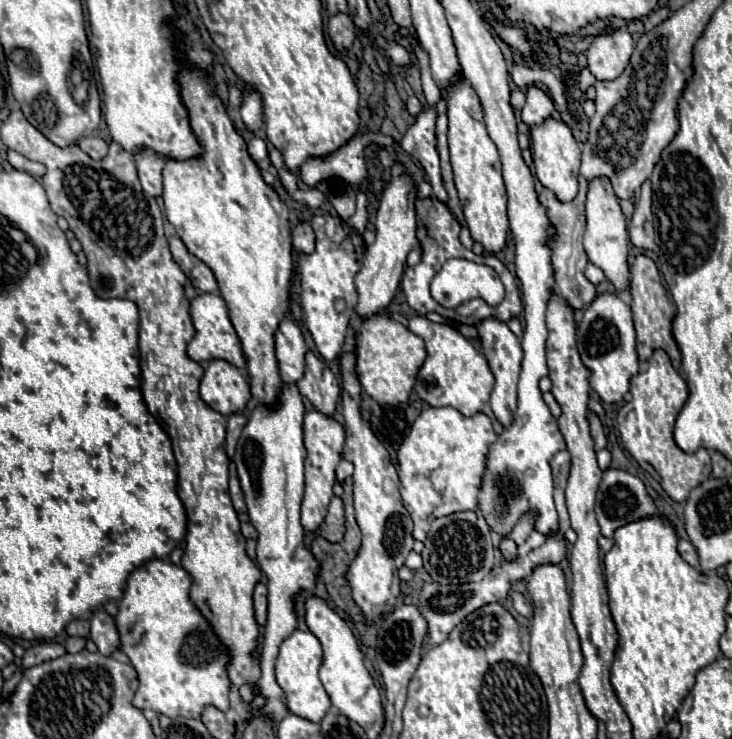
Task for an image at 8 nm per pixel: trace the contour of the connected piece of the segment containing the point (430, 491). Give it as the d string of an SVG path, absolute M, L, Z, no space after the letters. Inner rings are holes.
M429 407L417 417L409 437L397 453L401 497L415 523L415 539L425 541L435 517L457 511L477 511L477 495L481 491L487 453L495 441L493 423L485 413L465 417L453 407Z

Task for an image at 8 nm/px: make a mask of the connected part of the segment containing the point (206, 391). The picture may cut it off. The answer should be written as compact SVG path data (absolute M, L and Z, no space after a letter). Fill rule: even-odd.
M213 359L201 379L201 397L211 409L221 415L231 415L247 407L251 393L247 379L235 365Z

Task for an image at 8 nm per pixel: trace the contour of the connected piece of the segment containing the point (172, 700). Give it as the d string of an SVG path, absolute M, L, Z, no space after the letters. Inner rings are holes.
M151 559L129 575L125 597L119 601L119 615L115 617L115 623L121 635L121 651L131 659L131 665L137 669L139 675L139 689L133 697L133 705L141 711L153 709L155 713L167 717L199 719L207 705L213 705L219 711L229 709L231 681L227 675L227 665L231 661L231 655L213 627L191 601L191 583L193 579L183 567L161 559Z

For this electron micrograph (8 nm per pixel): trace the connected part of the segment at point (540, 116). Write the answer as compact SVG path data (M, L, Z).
M529 85L525 93L525 105L521 109L521 121L525 121L529 127L539 125L539 121L545 121L551 117L555 105L547 91L543 91L537 85Z

